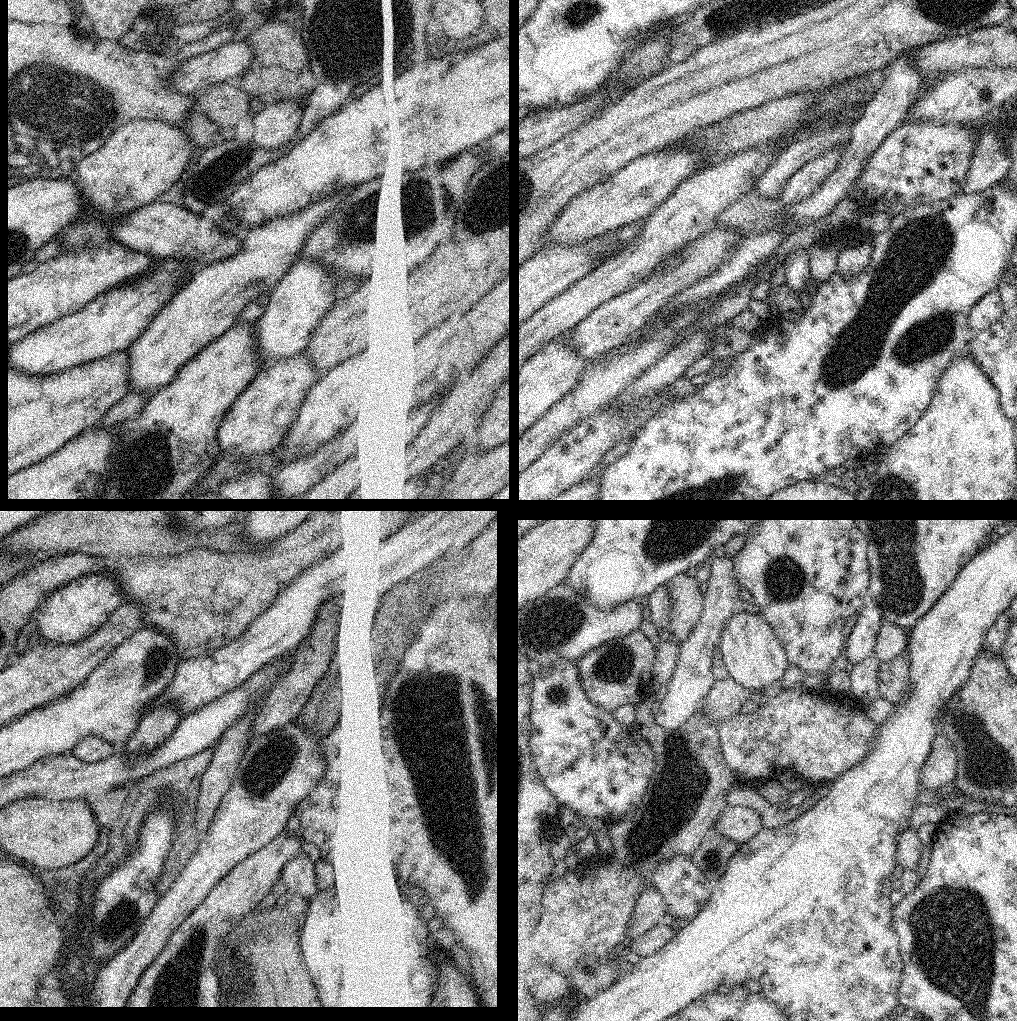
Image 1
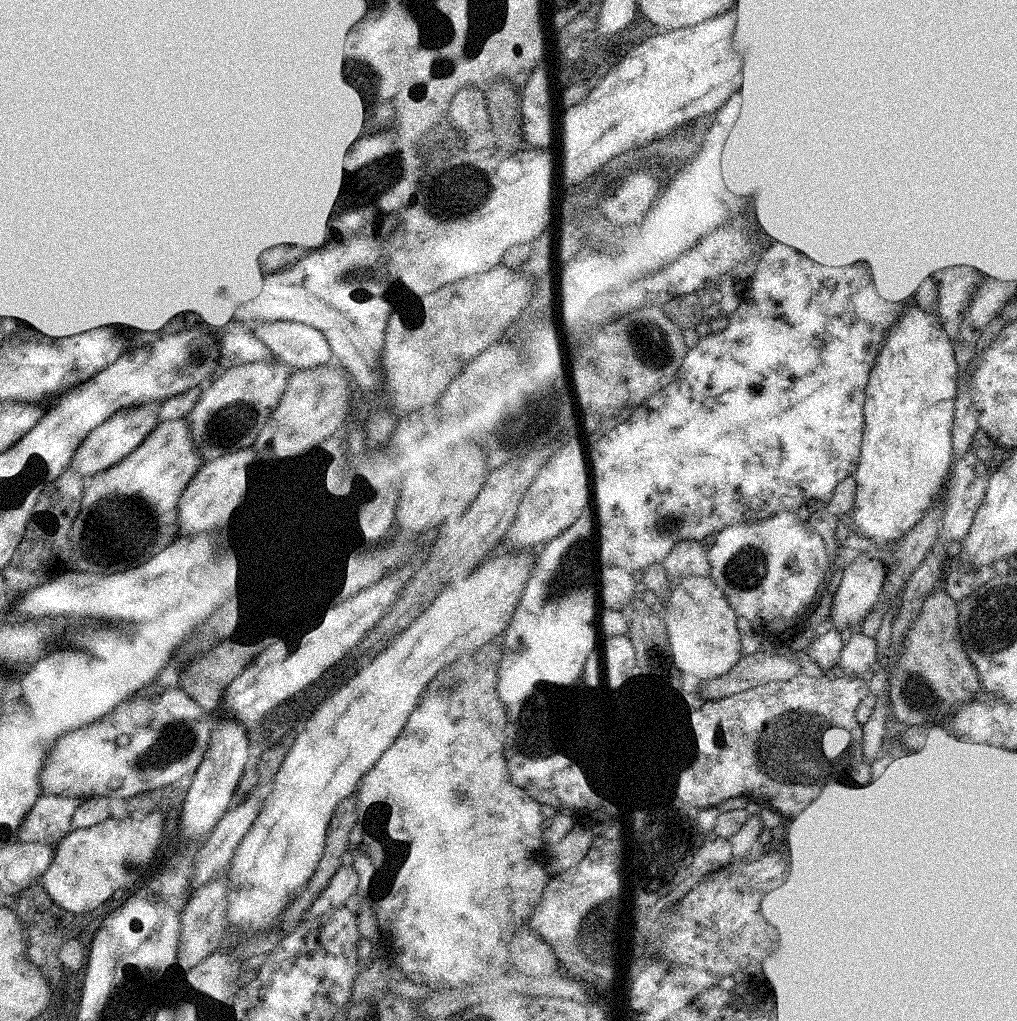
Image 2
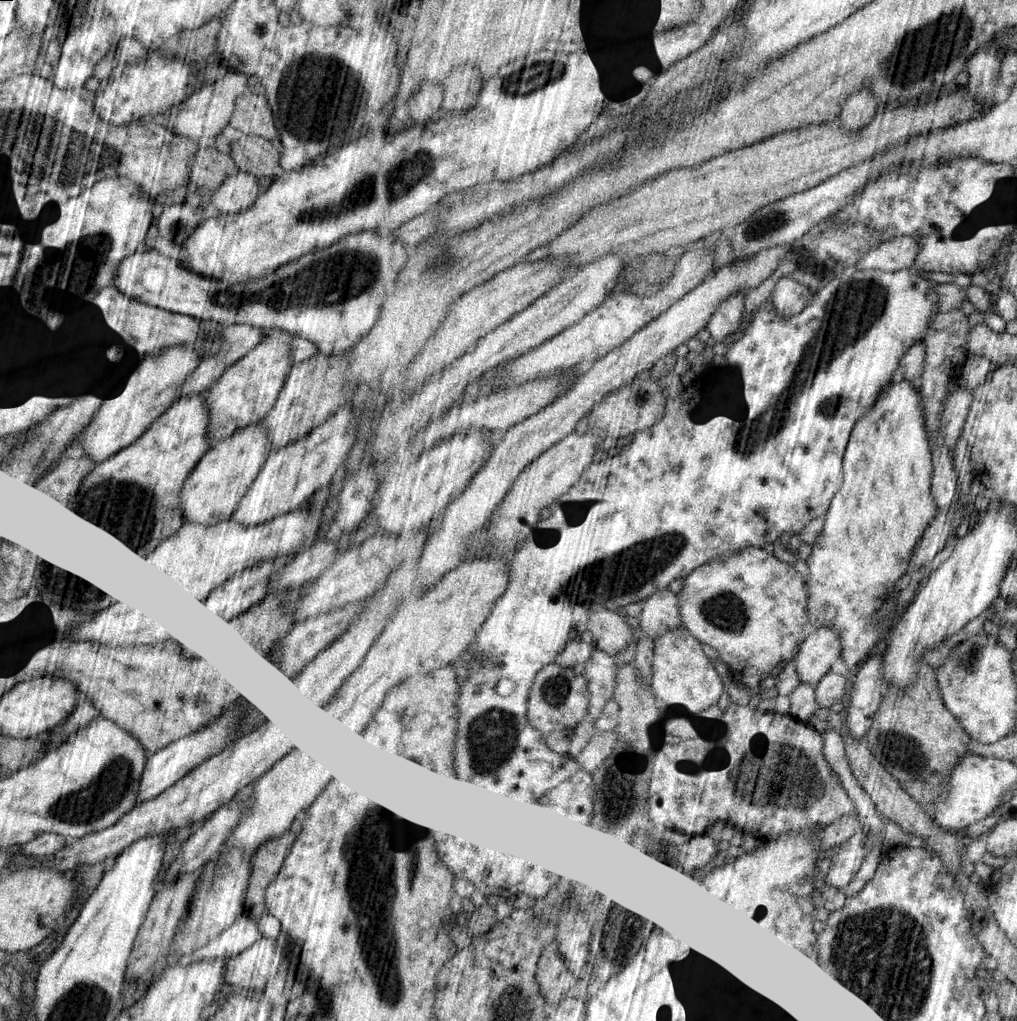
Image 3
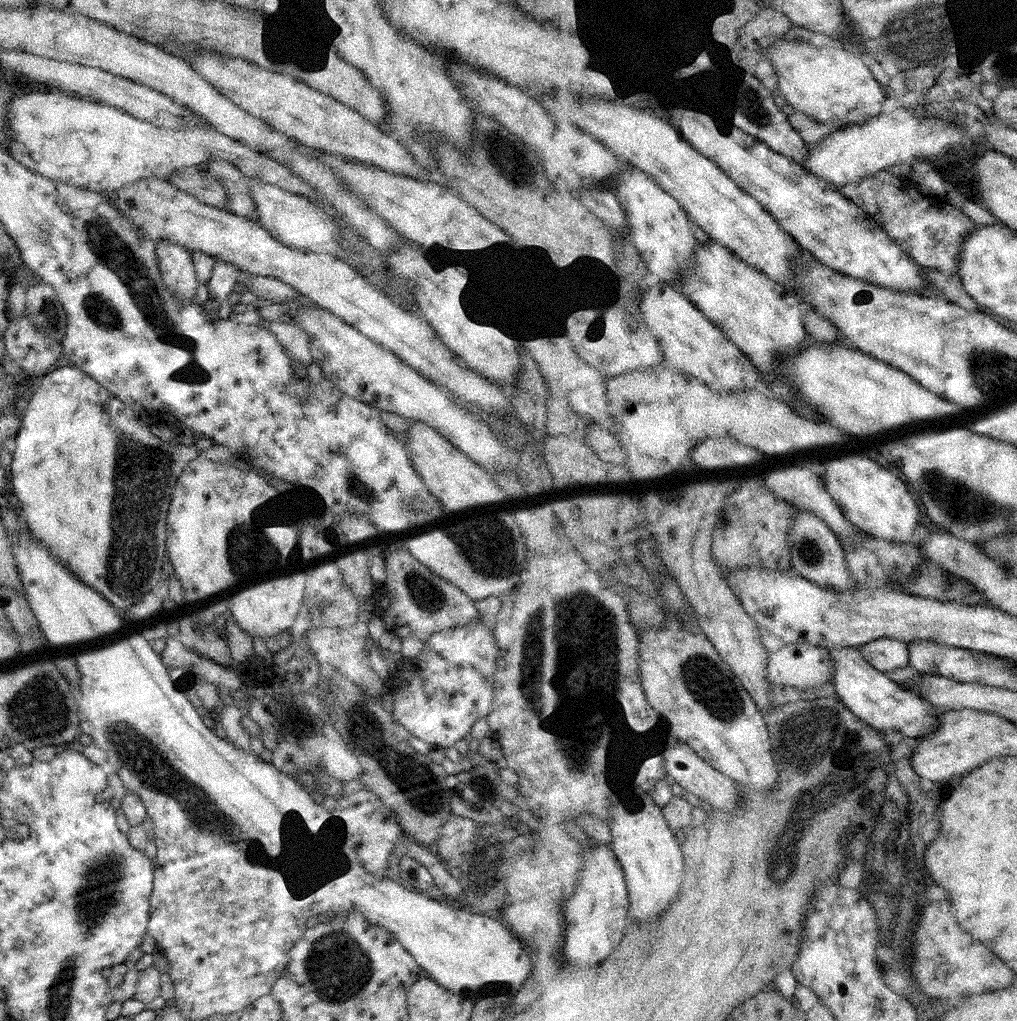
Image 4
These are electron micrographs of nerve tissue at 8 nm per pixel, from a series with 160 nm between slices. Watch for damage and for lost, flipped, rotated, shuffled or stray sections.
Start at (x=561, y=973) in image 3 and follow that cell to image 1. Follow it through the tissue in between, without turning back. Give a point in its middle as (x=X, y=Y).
(x=652, y=909)

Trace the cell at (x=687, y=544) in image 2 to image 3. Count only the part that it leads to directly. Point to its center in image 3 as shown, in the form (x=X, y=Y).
(x=662, y=613)

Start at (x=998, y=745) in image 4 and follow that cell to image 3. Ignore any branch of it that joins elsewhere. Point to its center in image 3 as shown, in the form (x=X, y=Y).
(x=14, y=911)

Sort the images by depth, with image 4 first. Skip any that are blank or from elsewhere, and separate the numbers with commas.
4, 1, 3, 2

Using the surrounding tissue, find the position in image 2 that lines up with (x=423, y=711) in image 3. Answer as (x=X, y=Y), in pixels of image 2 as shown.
(x=472, y=687)

